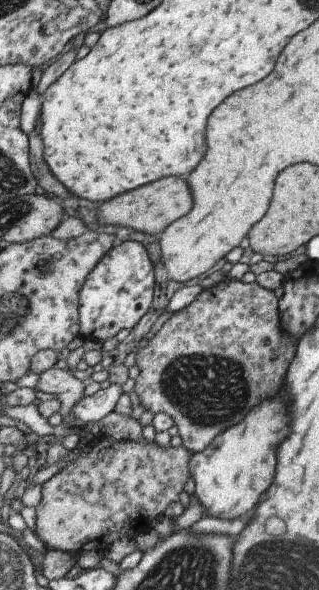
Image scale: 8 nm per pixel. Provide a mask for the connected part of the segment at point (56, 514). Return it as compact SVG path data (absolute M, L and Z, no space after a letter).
M94 435L91 450L76 462L67 465L61 472L42 484L42 497L36 506L36 536L46 550L65 551L72 555L84 550L107 551L115 540L129 536L135 538L140 532L152 528L154 520L163 515L171 502L179 501L179 493L190 477L189 454L183 448L169 446L161 450L155 440L142 442L115 441L111 437Z

